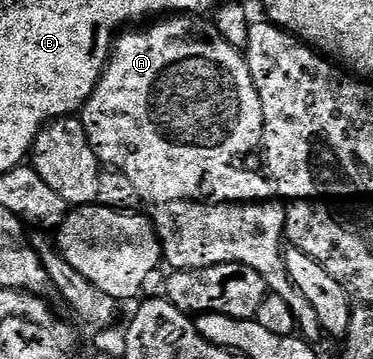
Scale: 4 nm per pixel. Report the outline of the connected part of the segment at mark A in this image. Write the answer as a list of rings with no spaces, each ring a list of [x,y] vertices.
[[[165,17],[154,22],[157,23],[154,27],[142,26],[140,29],[129,29],[116,36],[113,50],[109,52],[109,59],[105,62],[101,79],[95,85],[91,97],[79,112],[81,124],[87,133],[87,141],[91,141],[98,159],[106,168],[127,173],[127,177],[131,177],[135,189],[139,189],[139,197],[144,210],[147,212],[147,218],[153,224],[154,229],[157,230],[157,237],[161,240],[161,253],[164,262],[166,264],[170,263],[170,268],[173,271],[204,269],[204,267],[219,265],[220,263],[242,263],[247,265],[251,269],[255,269],[259,273],[259,277],[263,277],[266,288],[272,294],[283,297],[283,301],[287,301],[287,305],[291,305],[291,313],[297,322],[297,331],[300,338],[306,341],[322,338],[323,332],[319,325],[319,317],[315,317],[315,309],[311,309],[311,305],[307,305],[307,297],[297,293],[297,289],[285,268],[283,254],[285,203],[275,194],[272,182],[262,172],[261,176],[257,171],[248,171],[247,168],[241,167],[241,158],[244,155],[251,154],[256,147],[258,150],[262,146],[265,137],[263,105],[259,101],[259,93],[253,84],[249,67],[245,64],[244,54],[238,48],[231,46],[226,39],[222,39],[221,34],[212,22],[200,23],[197,19],[200,18]]]

